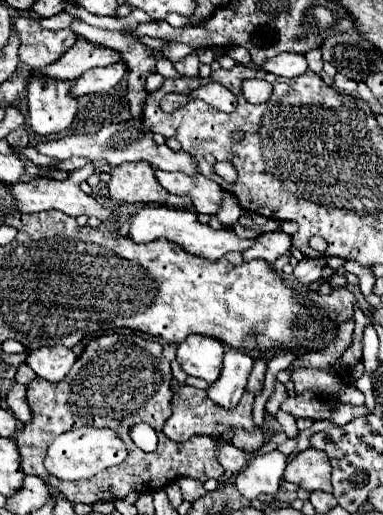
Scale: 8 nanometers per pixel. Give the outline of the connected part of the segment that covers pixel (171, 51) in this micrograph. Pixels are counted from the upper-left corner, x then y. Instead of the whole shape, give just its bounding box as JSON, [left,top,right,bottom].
[159,42,195,62]

